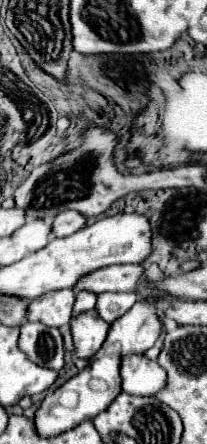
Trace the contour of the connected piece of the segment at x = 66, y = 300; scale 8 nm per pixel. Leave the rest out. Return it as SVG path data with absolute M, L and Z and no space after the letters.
M60 289L48 291L28 303L26 321L40 321L50 327L64 327L72 319L74 291Z

